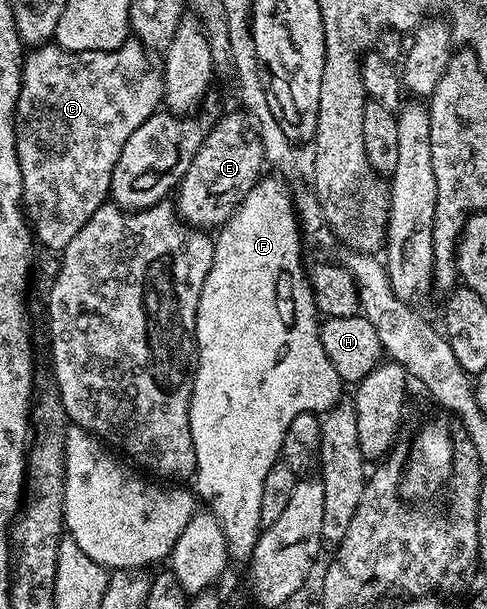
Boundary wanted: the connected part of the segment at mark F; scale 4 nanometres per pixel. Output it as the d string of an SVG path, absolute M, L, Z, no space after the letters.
M261 179L257 182L245 200L233 211L233 214L214 236L214 258L210 274L206 274L206 282L202 286L202 294L198 302L196 315L196 377L192 387L190 402L190 434L194 438L194 454L196 455L196 471L194 492L197 497L212 496L210 511L216 520L224 527L224 537L228 543L228 555L233 561L247 561L252 555L262 531L260 515L262 514L262 482L266 482L266 474L281 459L284 450L286 430L290 430L290 422L299 412L315 412L325 414L342 400L340 388L342 381L338 370L326 358L326 350L320 341L321 321L318 319L316 303L312 301L312 286L306 275L306 268L300 265L301 227L294 211L293 197L284 189L280 180Z

